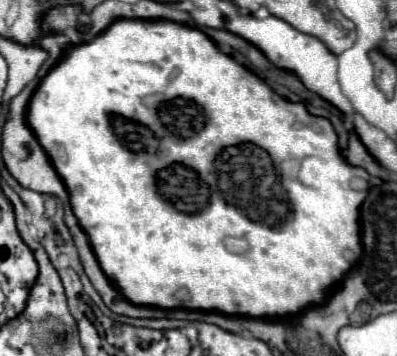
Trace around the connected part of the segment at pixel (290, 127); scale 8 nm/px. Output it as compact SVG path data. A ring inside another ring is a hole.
M118 19L118 23L106 27L106 31L92 41L70 49L62 57L62 63L52 67L30 97L26 119L38 143L48 153L54 169L62 175L62 181L70 191L74 215L90 237L90 245L102 271L134 305L152 305L162 309L186 307L246 317L298 315L302 309L322 303L328 289L342 281L362 253L358 235L358 205L364 201L370 185L378 179L368 175L362 167L352 167L346 159L342 159L338 137L334 135L334 127L328 119L314 117L312 121L304 103L292 103L280 97L244 65L224 55L214 41L196 27L182 23L146 23L146 19ZM144 97L150 97L152 103L144 103ZM168 115L178 115L178 123ZM234 239L244 239L248 251L252 249L252 257L244 257Z

